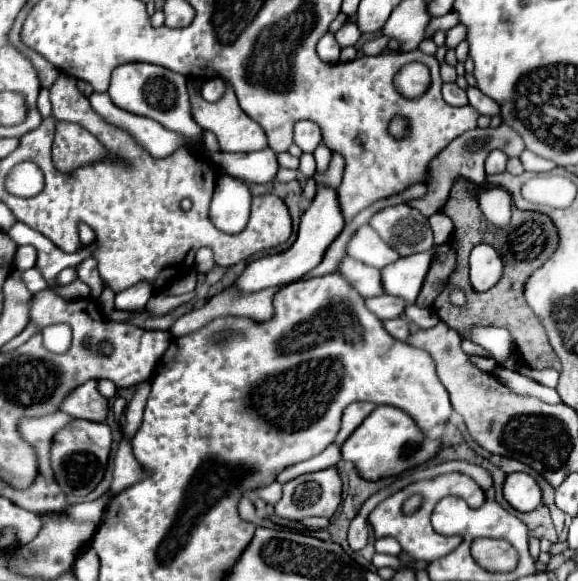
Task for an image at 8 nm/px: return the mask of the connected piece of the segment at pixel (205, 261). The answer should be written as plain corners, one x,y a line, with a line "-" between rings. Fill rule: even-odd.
201,247
201,249
197,251
197,271
199,271
199,273
207,273
213,265
215,265
215,263
213,263
211,249

